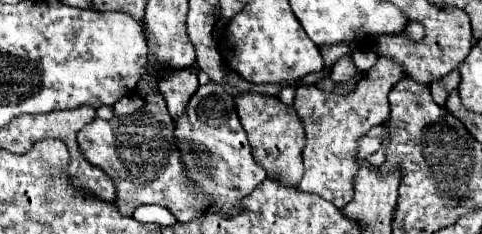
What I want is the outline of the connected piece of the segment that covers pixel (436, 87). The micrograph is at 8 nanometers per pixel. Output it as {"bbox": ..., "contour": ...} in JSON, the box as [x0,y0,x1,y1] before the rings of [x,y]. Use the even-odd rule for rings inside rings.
{"bbox":[431,70,459,106],"contour":[[[455,70],[455,72],[447,74],[445,78],[439,78],[439,80],[431,82],[431,94],[433,94],[435,102],[437,102],[439,106],[443,106],[445,100],[447,100],[447,96],[449,96],[457,86],[459,86],[459,72]]]}

